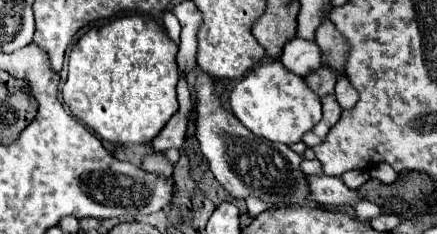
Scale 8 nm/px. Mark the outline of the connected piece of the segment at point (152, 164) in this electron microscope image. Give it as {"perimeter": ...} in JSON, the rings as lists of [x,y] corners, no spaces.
{"perimeter":[[[152,153],[148,157],[142,159],[142,165],[140,165],[144,171],[154,171],[154,173],[160,173],[162,177],[170,179],[172,177],[172,169],[174,165],[166,159],[164,153]]]}

